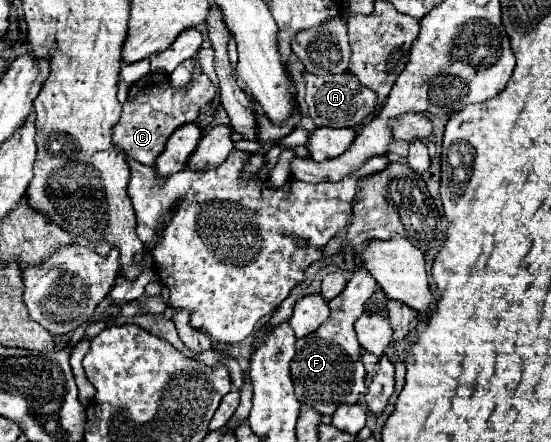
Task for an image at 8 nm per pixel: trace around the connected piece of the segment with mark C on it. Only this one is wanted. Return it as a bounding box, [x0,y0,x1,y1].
[113,72,217,166]

